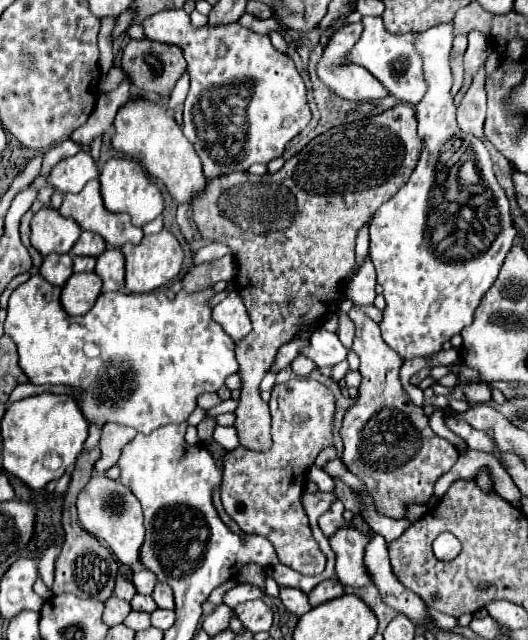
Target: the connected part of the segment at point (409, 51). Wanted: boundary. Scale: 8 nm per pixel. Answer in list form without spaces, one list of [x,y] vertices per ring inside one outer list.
[[[364,16],[362,24],[364,24],[364,32],[362,32],[362,38],[358,40],[358,44],[354,46],[354,50],[350,52],[350,60],[354,64],[364,66],[374,78],[378,78],[378,82],[394,98],[408,102],[408,104],[420,102],[426,92],[426,84],[422,80],[422,60],[412,46],[412,34],[410,32],[400,34],[400,36],[388,34],[382,26],[382,18],[378,18],[378,16]]]

